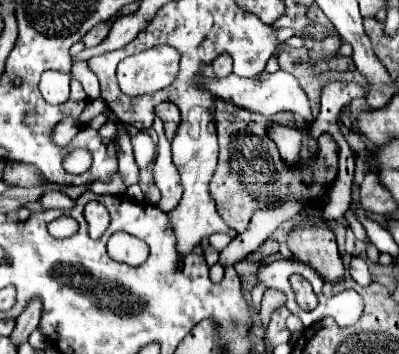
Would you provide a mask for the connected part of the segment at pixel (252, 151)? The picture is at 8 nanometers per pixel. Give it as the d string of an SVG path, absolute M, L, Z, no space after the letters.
M216 98L214 118L216 118L220 154L218 154L218 168L216 168L216 172L214 172L212 180L210 180L210 194L212 194L212 200L216 202L218 214L222 216L222 220L230 228L234 228L236 232L244 232L248 228L248 224L250 224L252 208L276 208L284 198L294 198L294 200L298 200L304 206L308 206L310 202L322 202L324 200L324 196L328 194L328 190L334 184L336 174L338 174L338 146L336 146L336 142L334 142L334 138L330 134L324 132L324 134L318 136L318 140L316 140L318 142L318 150L308 162L304 162L304 164L288 164L286 160L280 158L280 152L278 152L274 140L268 136L268 130L274 124L294 128L292 112L278 112L278 114L266 118L266 116L262 116L258 112L246 110L242 106L236 106L230 100Z

